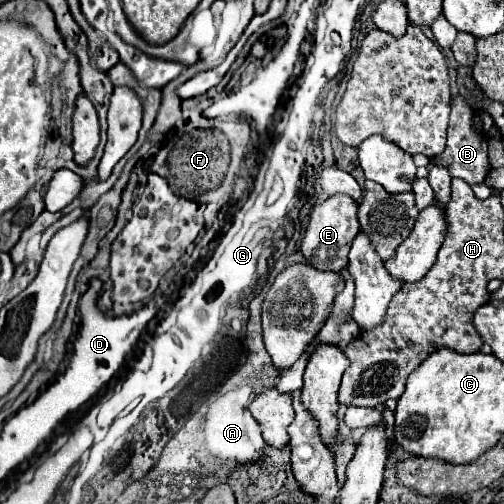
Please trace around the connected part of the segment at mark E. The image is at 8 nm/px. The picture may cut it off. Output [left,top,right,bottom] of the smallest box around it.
[302,194,360,272]

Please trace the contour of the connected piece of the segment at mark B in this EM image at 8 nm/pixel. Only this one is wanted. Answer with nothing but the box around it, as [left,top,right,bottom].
[430,94,490,186]

